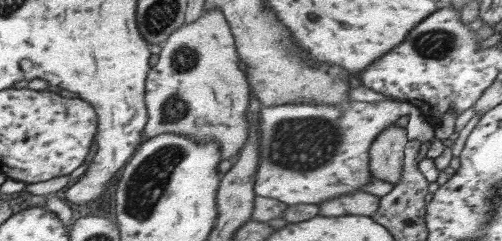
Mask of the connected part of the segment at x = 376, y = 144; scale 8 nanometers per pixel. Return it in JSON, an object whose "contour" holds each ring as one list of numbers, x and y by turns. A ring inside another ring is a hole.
{"contour":[[393,123,371,141,368,167,373,177,395,186,400,181,407,134,403,127]]}

